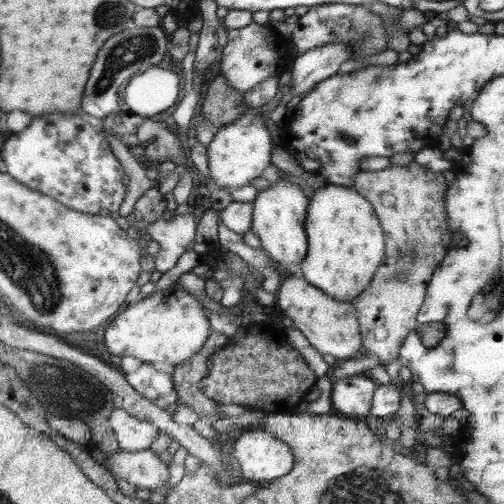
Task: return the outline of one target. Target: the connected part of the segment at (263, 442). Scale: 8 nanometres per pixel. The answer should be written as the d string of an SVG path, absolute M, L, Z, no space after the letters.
M263 429L236 434L232 456L240 463L237 475L241 480L261 484L286 476L295 464L288 444Z

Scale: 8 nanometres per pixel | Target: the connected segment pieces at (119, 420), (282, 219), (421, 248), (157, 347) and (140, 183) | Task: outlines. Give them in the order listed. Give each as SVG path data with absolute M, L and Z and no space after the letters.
M120 405L112 411L109 425L115 434L117 450L126 452L150 449L159 432L152 424L130 416Z
M277 180L267 189L258 192L253 206L251 230L258 236L261 248L280 266L283 274L298 272L294 264L300 264L308 252L305 230L306 213L310 204L310 192L292 184L292 180Z
M413 160L405 166L390 165L379 171L359 169L352 188L372 203L384 231L384 258L374 271L368 287L354 297L351 304L356 308L363 349L375 352L385 366L399 357L404 340L418 326L417 315L424 303L429 280L432 280L433 272L452 245L454 232L450 231L448 213L444 212L444 194L448 184L442 173L434 173Z
M178 283L163 288L155 294L139 298L118 314L106 330L106 348L114 356L134 356L139 361L154 366L182 365L200 352L211 330L207 310L196 296L189 294Z
M108 136L108 142L110 142L112 153L114 153L116 159L118 159L120 165L125 170L125 174L130 179L126 188L126 195L119 208L119 216L128 216L133 212L135 202L138 202L138 198L149 188L154 187L156 182L145 165L141 165L136 161L129 147L126 147L125 144L114 136Z

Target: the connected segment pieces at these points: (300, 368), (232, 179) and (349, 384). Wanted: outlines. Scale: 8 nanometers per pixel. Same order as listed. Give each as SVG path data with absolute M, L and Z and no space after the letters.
M245 322L229 339L228 344L226 343L220 351L216 351L209 358L208 374L199 383L199 388L204 394L216 403L238 404L252 411L262 411L266 415L297 412L297 407L304 402L304 396L314 388L318 378L307 366L298 350L288 343L285 332L270 322Z
M249 109L240 118L217 129L213 140L207 146L210 178L216 187L236 189L258 178L272 164L272 134L265 125L259 110Z
M364 375L340 379L333 382L331 404L345 418L367 417L376 389Z

